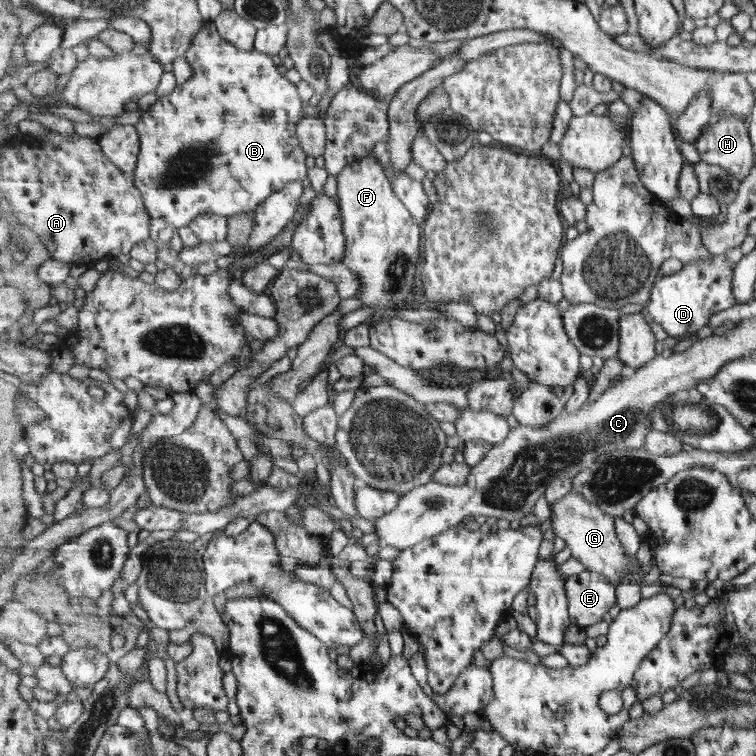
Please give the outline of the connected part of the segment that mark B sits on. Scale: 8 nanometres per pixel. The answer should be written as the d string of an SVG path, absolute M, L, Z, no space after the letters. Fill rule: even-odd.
M205 21L205 25L201 27L201 33L197 33L197 36L193 39L193 45L187 51L186 56L189 64L193 66L193 77L186 84L175 87L171 94L159 97L140 116L140 120L135 125L137 133L140 134L141 149L133 182L144 196L148 214L152 218L163 219L163 221L176 229L190 227L197 218L204 215L218 215L229 219L233 216L248 214L247 212L259 207L269 196L283 190L287 184L308 178L308 168L307 164L305 164L307 156L297 137L298 125L304 120L303 102L301 102L301 96L297 92L296 84L289 82L283 72L279 72L273 58L255 48L253 50L237 48L237 46L221 36L215 21Z

